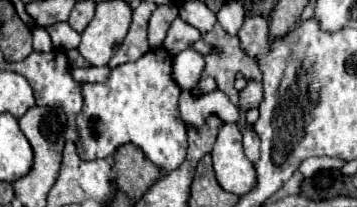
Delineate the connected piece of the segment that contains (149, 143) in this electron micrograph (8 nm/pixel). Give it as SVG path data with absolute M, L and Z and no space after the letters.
M155 47L137 61L115 67L105 83L81 83L83 109L77 117L77 151L83 161L111 157L125 143L141 147L163 173L185 161L187 129L177 109L181 87L171 77L171 65L171 53L165 47Z

